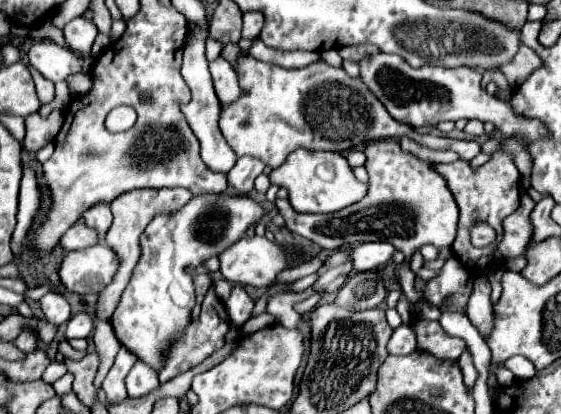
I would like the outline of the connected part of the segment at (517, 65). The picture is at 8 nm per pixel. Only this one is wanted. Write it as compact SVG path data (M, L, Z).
M521 45L519 53L513 57L513 61L501 67L501 73L507 77L511 87L519 87L527 79L527 75L531 75L537 67L541 67L539 55L531 47Z

